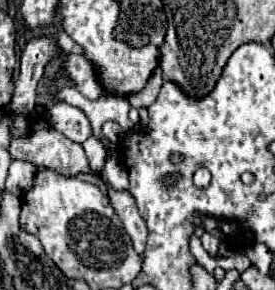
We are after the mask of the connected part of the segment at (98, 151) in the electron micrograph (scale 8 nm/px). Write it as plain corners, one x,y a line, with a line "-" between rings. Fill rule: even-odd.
91,135
85,143
83,143
83,149
85,149
85,153
87,153
87,159
89,159
89,165
91,165
91,169
93,171
101,171
103,169
103,161
105,161
105,147
101,145
101,141
95,137
95,135

